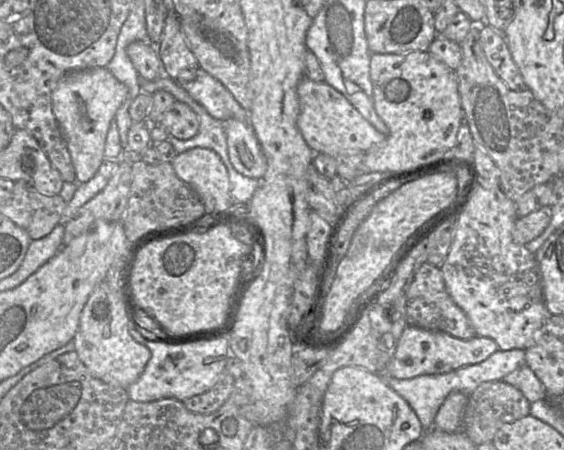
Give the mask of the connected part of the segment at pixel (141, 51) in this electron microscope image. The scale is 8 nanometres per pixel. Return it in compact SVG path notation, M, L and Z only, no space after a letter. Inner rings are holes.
M134 41L127 46L126 52L141 79L150 81L163 75L154 45L149 42Z

